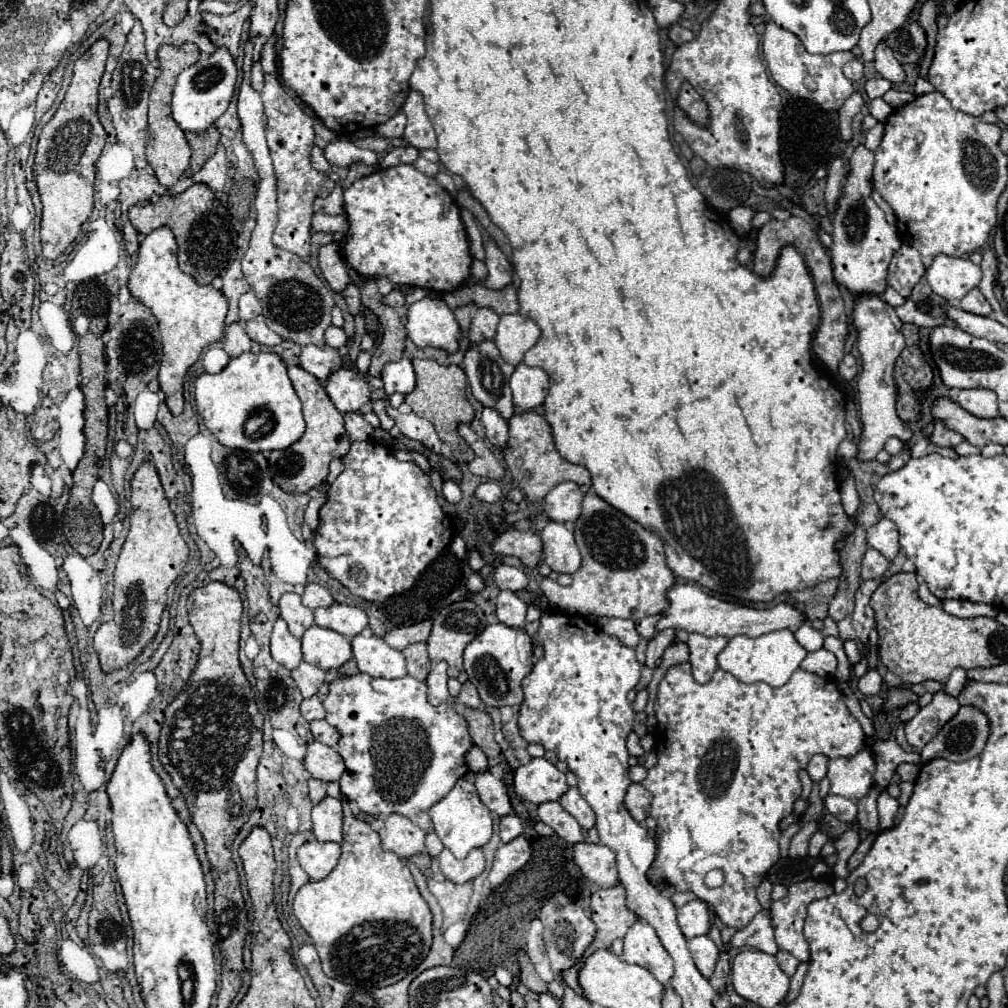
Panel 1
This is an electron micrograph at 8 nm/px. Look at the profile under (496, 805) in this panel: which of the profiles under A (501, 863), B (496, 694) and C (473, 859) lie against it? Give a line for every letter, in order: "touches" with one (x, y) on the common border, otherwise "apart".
A: apart
B: apart
C: apart

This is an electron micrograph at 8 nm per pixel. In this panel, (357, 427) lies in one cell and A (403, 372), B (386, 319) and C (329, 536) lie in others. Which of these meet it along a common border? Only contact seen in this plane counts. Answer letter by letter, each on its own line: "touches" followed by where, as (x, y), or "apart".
A: apart
B: apart
C: touches (361, 440)

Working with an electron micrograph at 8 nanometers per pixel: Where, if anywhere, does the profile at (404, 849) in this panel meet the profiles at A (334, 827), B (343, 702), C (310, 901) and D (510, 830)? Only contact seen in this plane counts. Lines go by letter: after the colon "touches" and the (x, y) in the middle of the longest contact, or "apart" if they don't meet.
A: apart
B: touches (408, 819)
C: touches (384, 848)
D: apart

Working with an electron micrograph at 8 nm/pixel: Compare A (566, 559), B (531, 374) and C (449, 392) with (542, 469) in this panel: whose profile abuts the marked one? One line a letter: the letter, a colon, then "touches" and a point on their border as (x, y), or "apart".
A: apart
B: touches (525, 410)
C: apart

